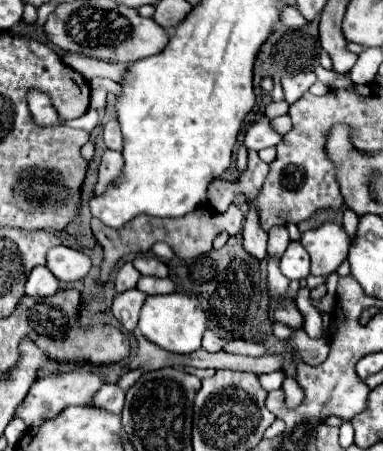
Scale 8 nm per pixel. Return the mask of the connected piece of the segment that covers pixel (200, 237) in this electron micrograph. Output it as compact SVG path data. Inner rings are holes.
M231 204L227 208L227 212L219 214L219 212L213 212L209 206L201 206L201 210L195 210L187 216L181 216L181 218L151 218L151 216L137 216L133 218L131 222L127 222L123 228L115 230L115 228L107 228L105 224L101 222L91 222L91 228L93 228L93 234L97 238L97 242L103 246L105 250L105 260L101 264L101 282L107 280L111 268L117 264L119 258L123 258L125 254L129 252L147 252L151 250L153 244L157 242L165 242L173 248L175 256L177 258L195 258L199 254L207 254L211 250L211 244L215 240L215 236L223 230L227 230L231 236L237 236L241 232L241 222L243 222L243 212Z

